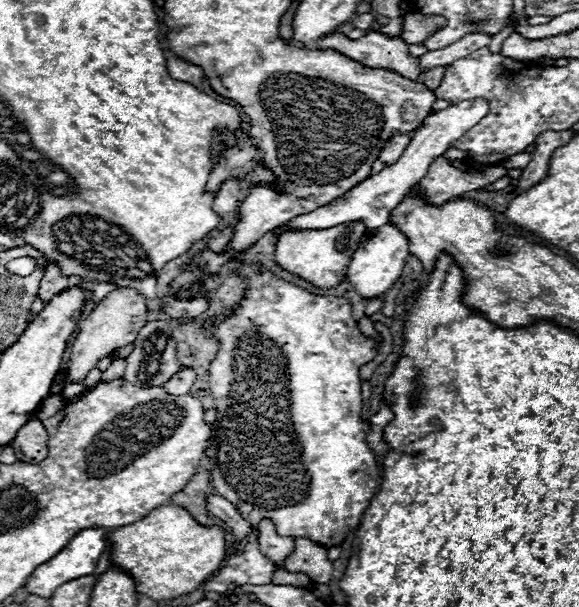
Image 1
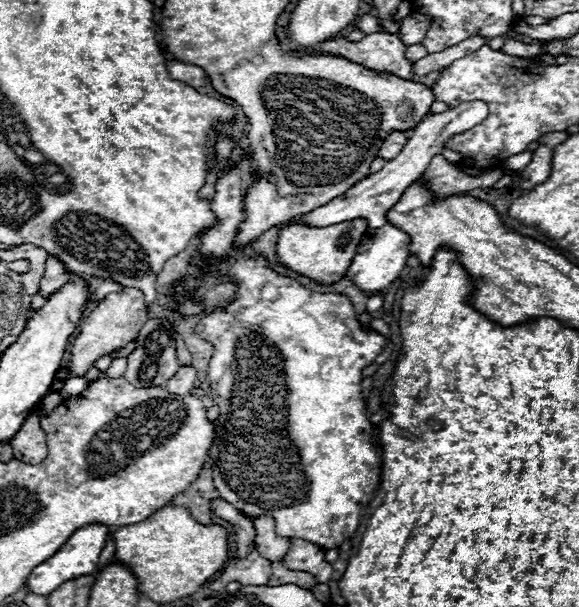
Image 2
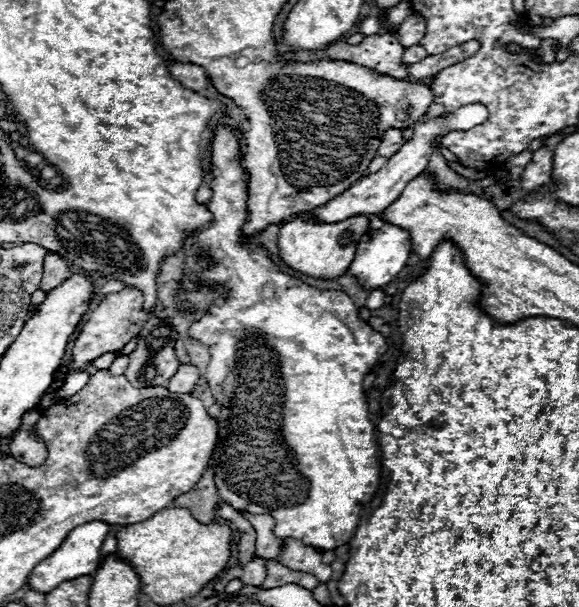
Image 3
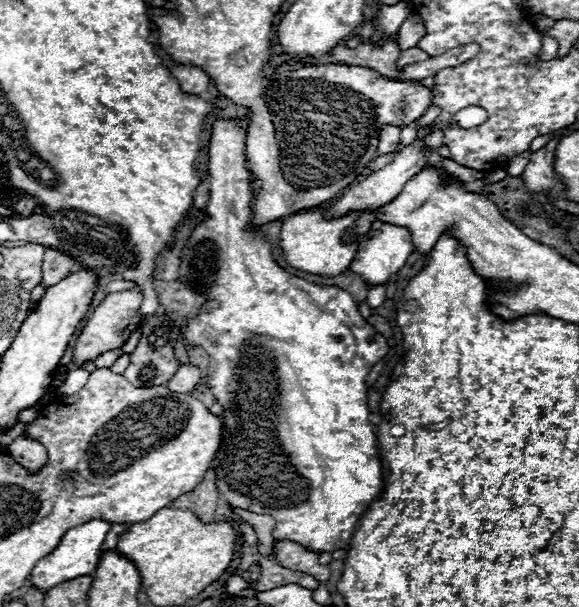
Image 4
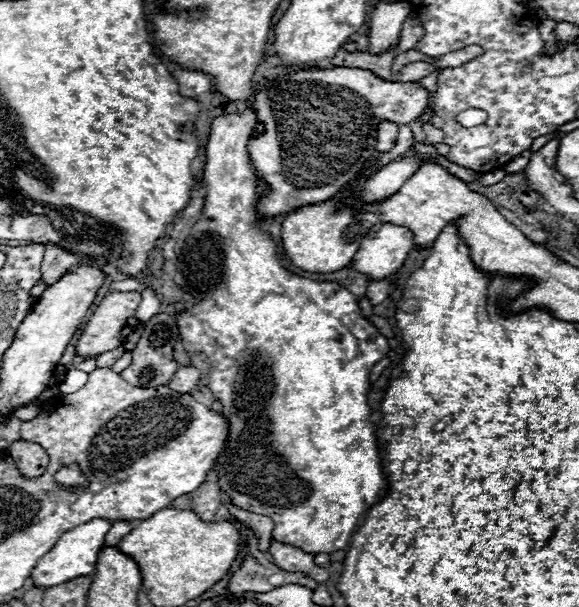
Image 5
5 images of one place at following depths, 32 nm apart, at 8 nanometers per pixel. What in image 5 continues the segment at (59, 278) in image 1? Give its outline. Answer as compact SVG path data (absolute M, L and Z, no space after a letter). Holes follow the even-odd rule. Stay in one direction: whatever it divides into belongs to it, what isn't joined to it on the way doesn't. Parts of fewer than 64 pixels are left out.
M46 244L46 254L42 260L42 278L46 284L54 284L70 266L78 264L80 254L72 254L56 244Z

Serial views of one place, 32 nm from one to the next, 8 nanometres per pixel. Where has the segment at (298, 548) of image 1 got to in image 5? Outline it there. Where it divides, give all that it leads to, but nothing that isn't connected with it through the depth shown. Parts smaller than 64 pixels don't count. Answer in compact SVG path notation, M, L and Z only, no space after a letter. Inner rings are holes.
M272 540L268 554L270 554L270 560L278 568L282 568L282 570L288 570L288 572L306 572L316 582L328 580L328 572L314 564L314 556L306 554L306 552L294 548L294 546L286 546L286 544L280 544L280 542Z

